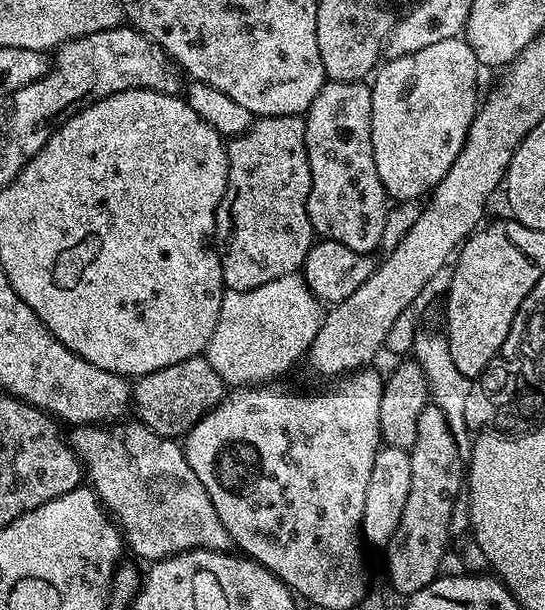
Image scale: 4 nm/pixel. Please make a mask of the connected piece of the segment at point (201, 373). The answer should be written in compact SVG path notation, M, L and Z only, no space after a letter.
M203 357L179 360L167 368L159 368L150 374L143 374L131 386L131 410L136 421L142 426L151 428L164 438L180 439L189 433L190 428L205 413L225 397L227 387L220 376L211 368L209 361Z

